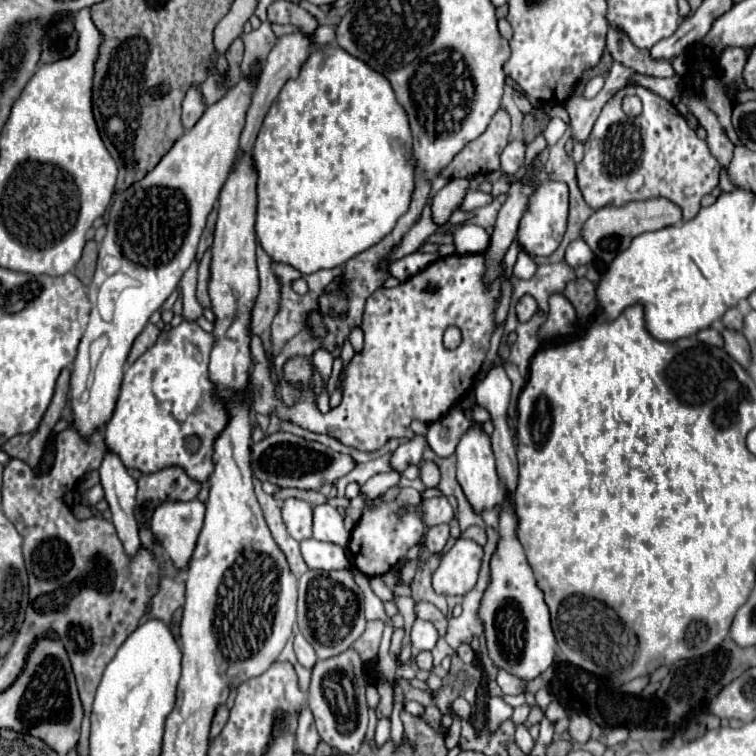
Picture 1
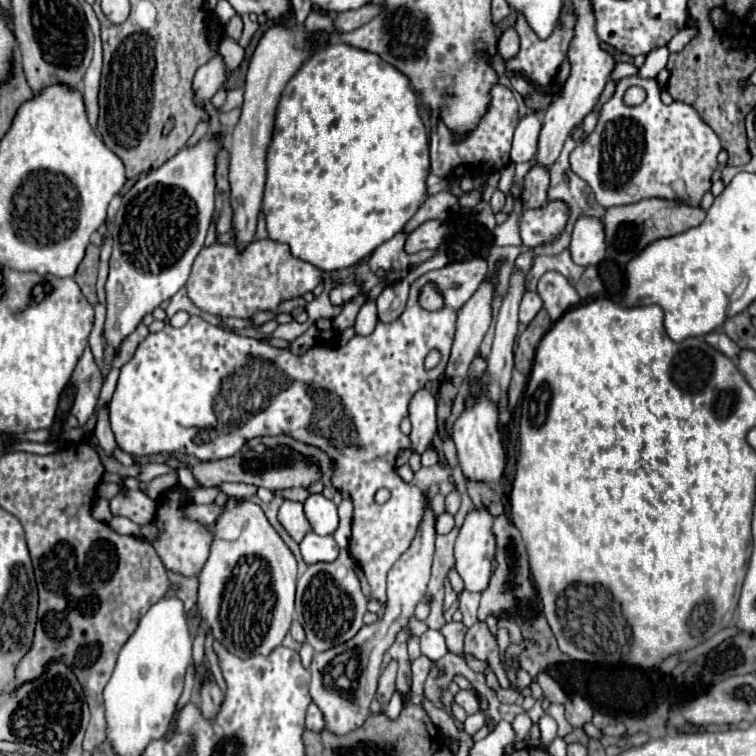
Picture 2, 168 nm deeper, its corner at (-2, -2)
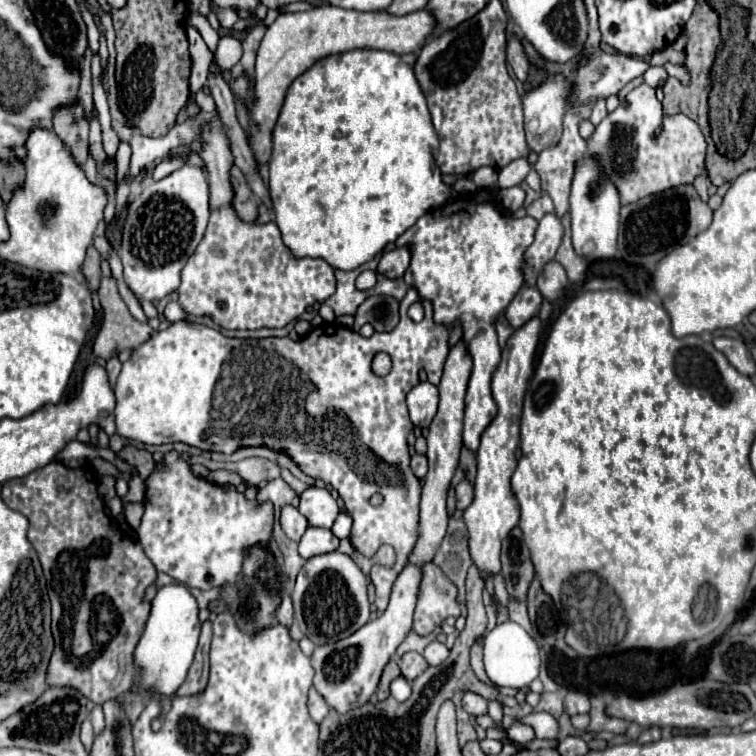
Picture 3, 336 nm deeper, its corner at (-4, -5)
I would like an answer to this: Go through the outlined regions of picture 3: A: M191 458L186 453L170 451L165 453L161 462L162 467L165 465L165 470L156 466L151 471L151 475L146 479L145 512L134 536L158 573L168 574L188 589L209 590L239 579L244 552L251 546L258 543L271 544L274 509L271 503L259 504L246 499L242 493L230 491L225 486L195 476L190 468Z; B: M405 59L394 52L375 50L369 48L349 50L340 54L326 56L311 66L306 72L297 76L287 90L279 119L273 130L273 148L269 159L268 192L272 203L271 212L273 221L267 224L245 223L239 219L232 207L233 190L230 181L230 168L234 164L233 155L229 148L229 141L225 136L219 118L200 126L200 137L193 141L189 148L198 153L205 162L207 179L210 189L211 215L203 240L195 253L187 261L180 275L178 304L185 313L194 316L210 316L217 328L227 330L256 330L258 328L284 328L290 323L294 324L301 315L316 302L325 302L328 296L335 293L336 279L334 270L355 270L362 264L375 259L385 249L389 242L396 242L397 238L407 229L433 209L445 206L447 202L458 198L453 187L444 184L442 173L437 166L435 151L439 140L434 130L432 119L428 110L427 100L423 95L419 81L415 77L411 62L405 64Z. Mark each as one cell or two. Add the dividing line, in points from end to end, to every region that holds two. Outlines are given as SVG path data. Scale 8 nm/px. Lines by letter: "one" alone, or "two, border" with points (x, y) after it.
A: one
B: two, border (273, 219), (280, 232), (282, 242), (297, 257), (320, 257), (334, 269)

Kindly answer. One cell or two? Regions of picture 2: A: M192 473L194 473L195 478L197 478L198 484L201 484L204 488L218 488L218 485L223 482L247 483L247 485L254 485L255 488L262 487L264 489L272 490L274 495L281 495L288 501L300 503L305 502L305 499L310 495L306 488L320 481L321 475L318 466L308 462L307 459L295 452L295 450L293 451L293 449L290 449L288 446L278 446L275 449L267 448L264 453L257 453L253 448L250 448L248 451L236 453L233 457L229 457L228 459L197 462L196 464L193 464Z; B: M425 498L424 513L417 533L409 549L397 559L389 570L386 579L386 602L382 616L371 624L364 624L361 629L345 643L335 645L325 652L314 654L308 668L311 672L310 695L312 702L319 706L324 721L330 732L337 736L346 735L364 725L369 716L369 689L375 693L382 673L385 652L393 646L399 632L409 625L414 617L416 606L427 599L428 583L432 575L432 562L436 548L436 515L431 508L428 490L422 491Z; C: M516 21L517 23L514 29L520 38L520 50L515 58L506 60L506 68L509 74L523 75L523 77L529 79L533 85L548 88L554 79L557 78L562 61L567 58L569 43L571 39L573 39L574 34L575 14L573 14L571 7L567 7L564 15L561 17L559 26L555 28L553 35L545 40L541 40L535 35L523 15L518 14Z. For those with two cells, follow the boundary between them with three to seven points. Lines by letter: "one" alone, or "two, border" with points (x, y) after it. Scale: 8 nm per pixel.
A: two, border (305, 488), (302, 486), (292, 486), (272, 491)
B: one
C: one

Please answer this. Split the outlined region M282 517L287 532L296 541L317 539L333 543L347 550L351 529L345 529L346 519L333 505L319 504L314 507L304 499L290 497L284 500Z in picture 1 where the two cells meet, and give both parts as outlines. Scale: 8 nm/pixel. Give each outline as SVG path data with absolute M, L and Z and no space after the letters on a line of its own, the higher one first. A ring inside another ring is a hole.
M296 497L284 501L282 517L289 535L296 541L312 539L314 506Z
M319 504L313 512L313 538L333 543L347 550L351 539L351 529L345 529L346 519L333 505Z

